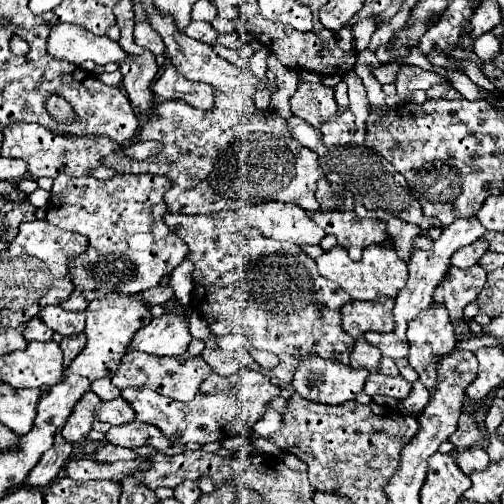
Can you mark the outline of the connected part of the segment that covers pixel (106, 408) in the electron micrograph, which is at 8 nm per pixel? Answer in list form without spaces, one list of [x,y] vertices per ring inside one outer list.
[[[114,398],[108,402],[100,402],[94,410],[94,418],[100,422],[118,426],[118,424],[126,424],[134,420],[134,412],[126,406],[126,402],[122,402],[122,398]]]

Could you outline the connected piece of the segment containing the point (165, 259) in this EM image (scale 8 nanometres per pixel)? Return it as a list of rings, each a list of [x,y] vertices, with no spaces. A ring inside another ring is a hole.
[[[58,174],[46,220],[88,238],[86,252],[70,262],[74,292],[62,300],[64,310],[82,312],[92,300],[100,300],[110,292],[138,294],[156,286],[186,258],[186,244],[162,222],[166,212],[162,194],[168,188],[170,180],[158,174],[118,174],[110,180]]]

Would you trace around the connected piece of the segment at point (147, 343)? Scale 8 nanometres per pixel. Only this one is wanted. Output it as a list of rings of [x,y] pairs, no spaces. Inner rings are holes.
[[[164,314],[140,328],[130,340],[128,348],[154,356],[178,356],[186,352],[190,340],[192,336],[184,316]]]

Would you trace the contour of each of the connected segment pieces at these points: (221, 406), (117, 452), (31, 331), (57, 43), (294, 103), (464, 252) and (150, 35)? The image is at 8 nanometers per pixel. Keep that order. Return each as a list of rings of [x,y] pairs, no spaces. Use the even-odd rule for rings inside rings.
[[[240,368],[232,376],[220,376],[212,372],[200,386],[198,394],[190,402],[178,402],[162,396],[150,388],[124,388],[120,396],[136,412],[136,420],[158,426],[172,442],[188,444],[208,444],[216,440],[226,440],[230,436],[246,436],[252,426],[264,416],[268,400],[278,396],[280,388],[270,384],[270,378],[248,368]],[[228,392],[228,394],[226,394]],[[220,394],[220,398],[218,398]],[[228,396],[228,398],[226,398]]]
[[[106,444],[102,446],[98,452],[92,454],[92,460],[100,462],[100,464],[106,464],[106,462],[118,462],[118,460],[134,460],[136,454],[128,448],[120,448],[120,446],[114,446],[114,444]]]
[[[32,318],[28,324],[26,324],[26,328],[24,328],[24,332],[22,332],[22,336],[30,342],[30,340],[38,340],[38,342],[48,342],[50,338],[52,338],[52,330],[40,320],[40,318]]]
[[[62,22],[50,30],[46,50],[52,58],[66,60],[74,66],[80,66],[86,60],[96,64],[118,64],[124,60],[124,50],[108,36],[94,36],[82,26]]]
[[[300,82],[296,94],[290,98],[292,112],[304,120],[308,120],[314,128],[320,122],[332,118],[338,110],[332,88],[321,83]]]
[[[478,240],[470,246],[464,246],[462,250],[458,250],[454,254],[454,258],[450,258],[450,264],[456,268],[470,268],[474,264],[478,264],[478,260],[482,258],[482,254],[486,252],[486,242]]]
[[[138,22],[134,28],[134,40],[138,46],[148,48],[154,54],[164,54],[164,42],[162,38],[146,24],[146,22]]]

